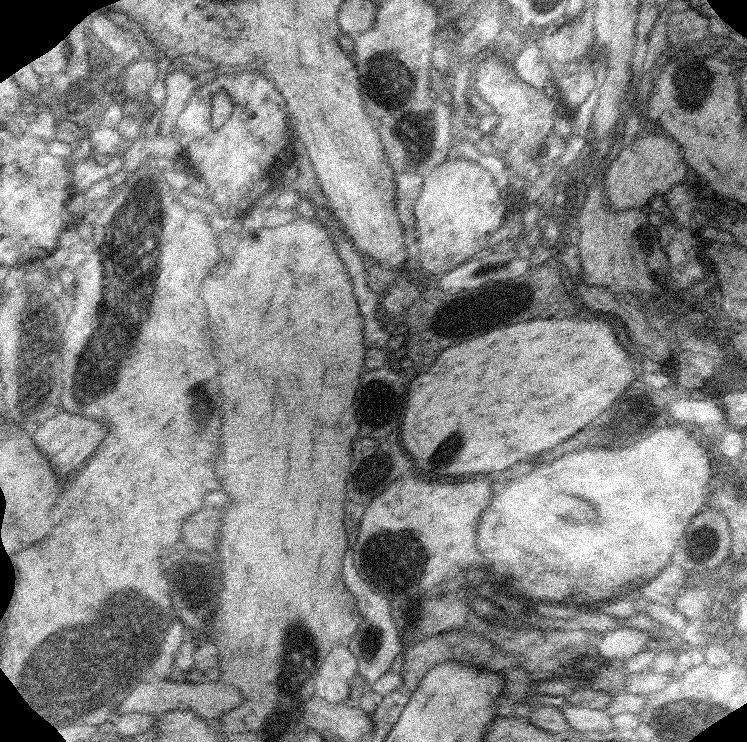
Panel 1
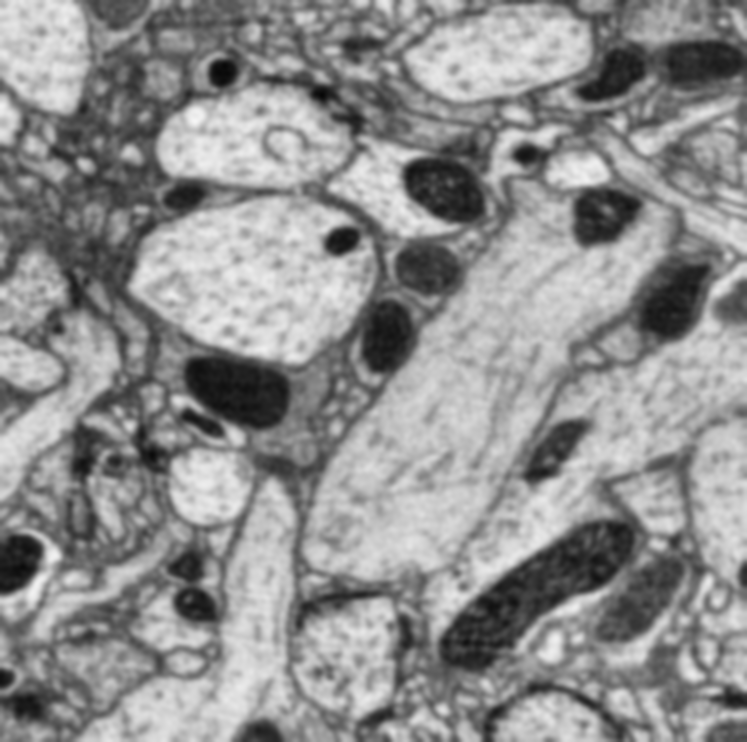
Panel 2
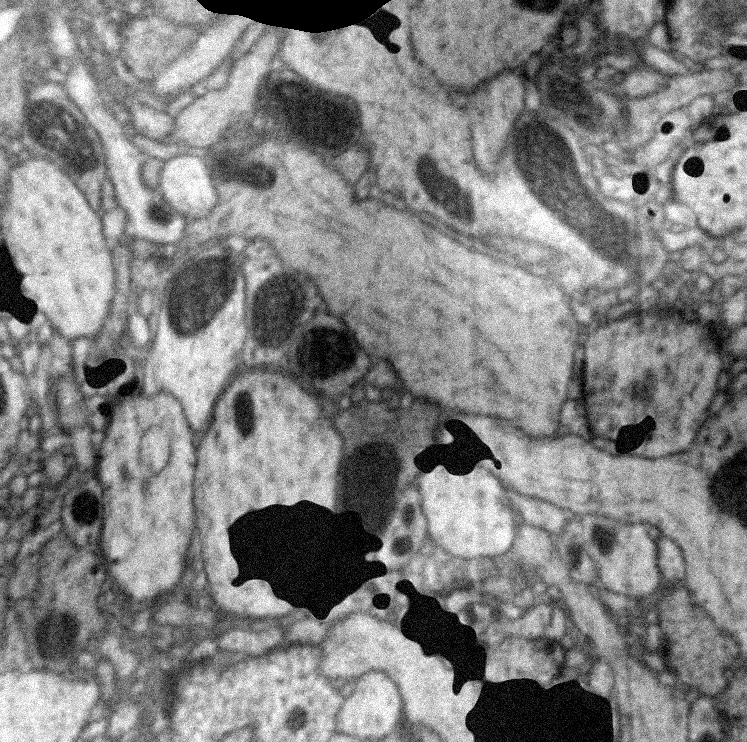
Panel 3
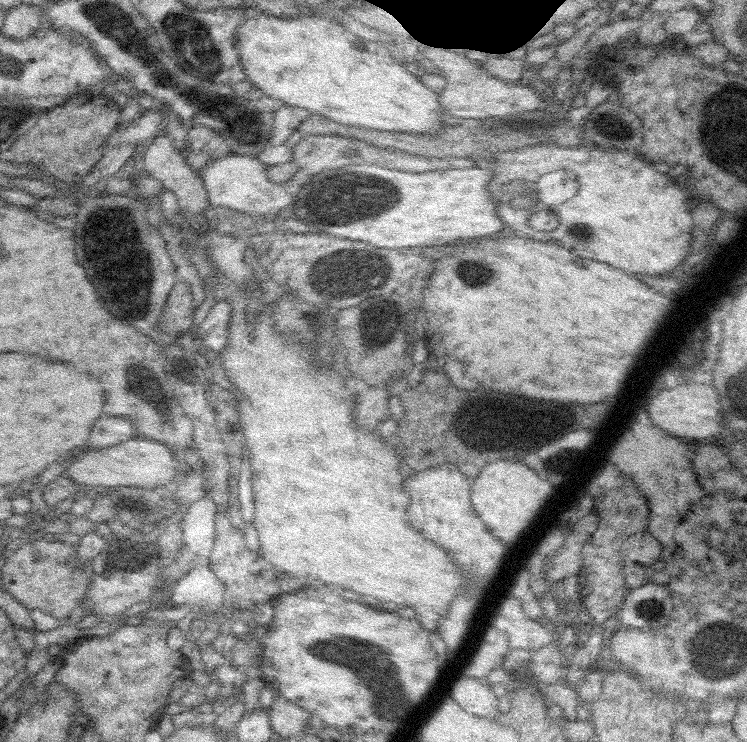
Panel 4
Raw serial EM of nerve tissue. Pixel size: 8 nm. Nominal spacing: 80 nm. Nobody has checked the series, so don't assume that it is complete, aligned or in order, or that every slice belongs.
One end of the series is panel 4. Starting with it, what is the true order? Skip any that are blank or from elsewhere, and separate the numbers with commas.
4, 3, 2, 1

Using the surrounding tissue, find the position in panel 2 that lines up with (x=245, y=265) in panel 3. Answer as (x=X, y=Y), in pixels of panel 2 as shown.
(x=470, y=229)

